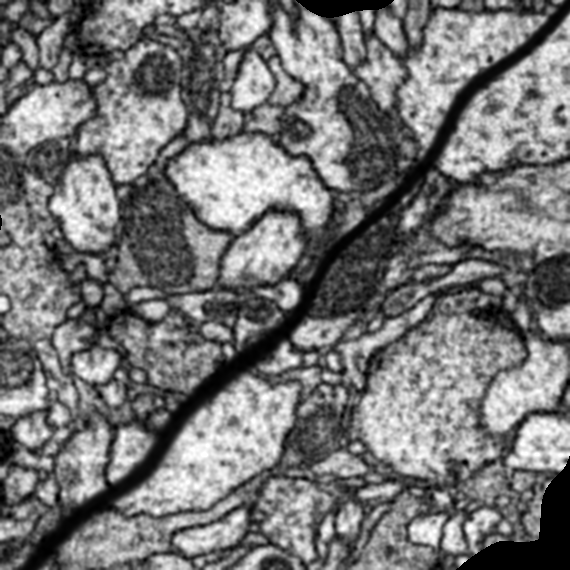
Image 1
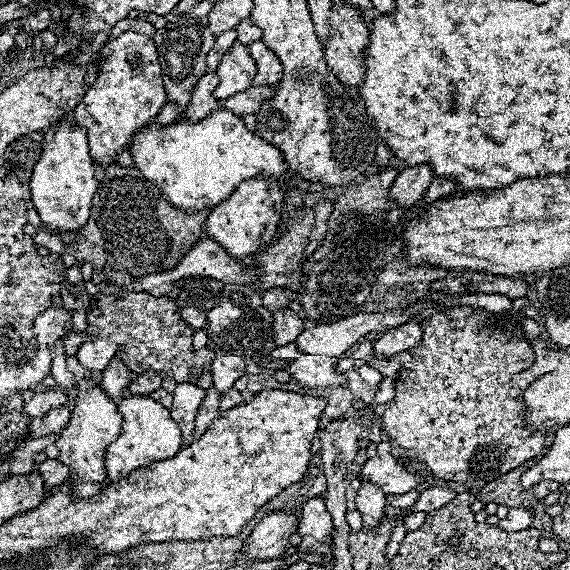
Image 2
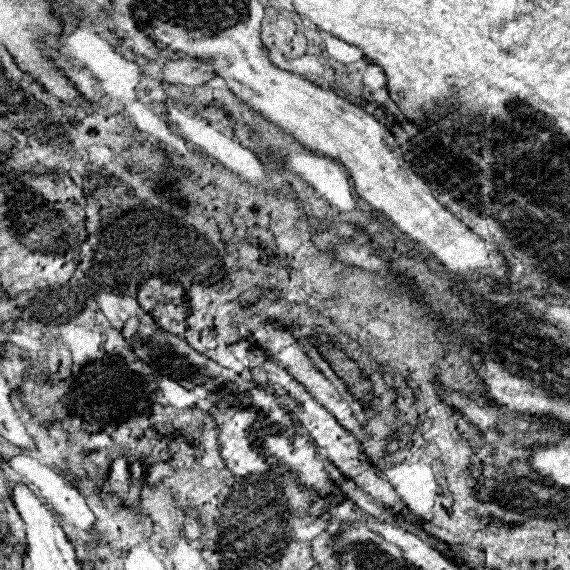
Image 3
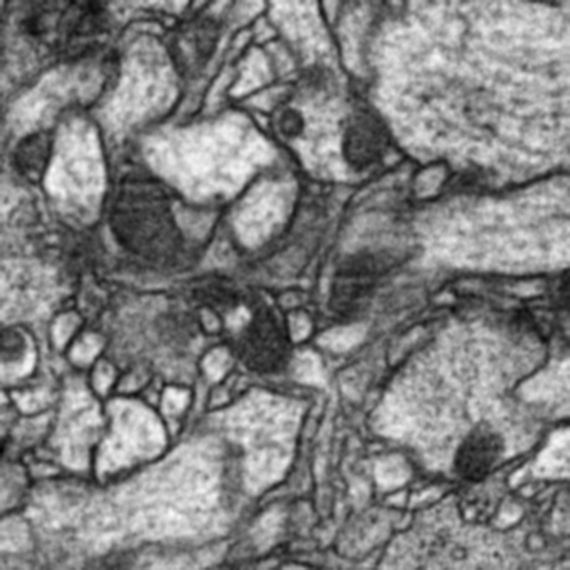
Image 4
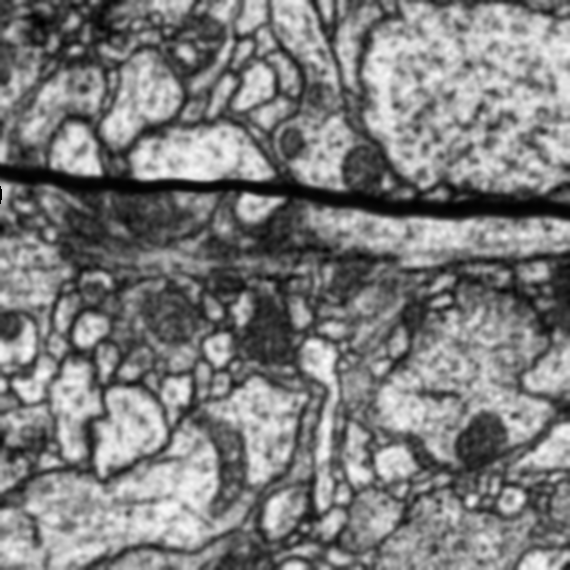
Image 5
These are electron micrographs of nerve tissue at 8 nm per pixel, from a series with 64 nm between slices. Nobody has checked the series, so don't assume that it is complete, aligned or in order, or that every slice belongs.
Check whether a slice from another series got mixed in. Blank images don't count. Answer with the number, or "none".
3

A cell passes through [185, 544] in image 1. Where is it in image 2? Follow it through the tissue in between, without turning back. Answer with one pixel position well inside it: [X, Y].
[270, 539]

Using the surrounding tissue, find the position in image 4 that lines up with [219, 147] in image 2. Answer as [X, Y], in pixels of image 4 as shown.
[232, 147]

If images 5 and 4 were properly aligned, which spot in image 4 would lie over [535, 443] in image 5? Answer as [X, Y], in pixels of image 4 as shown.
[535, 452]

